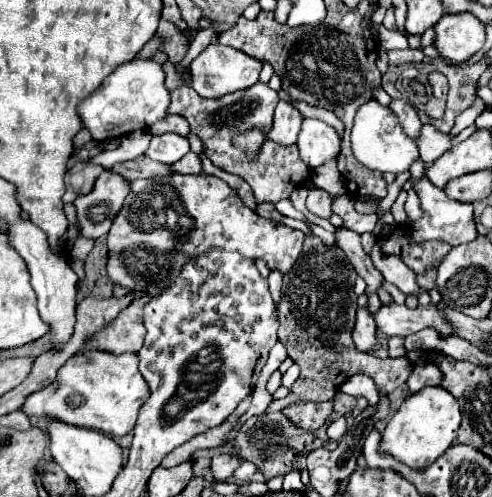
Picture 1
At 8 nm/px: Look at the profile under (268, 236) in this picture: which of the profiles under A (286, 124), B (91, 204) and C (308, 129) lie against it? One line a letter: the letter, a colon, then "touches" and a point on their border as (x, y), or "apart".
A: apart
B: touches (120, 208)
C: apart

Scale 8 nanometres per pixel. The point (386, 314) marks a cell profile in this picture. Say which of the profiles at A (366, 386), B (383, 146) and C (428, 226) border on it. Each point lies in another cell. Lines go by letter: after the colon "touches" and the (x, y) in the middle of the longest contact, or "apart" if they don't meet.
A: apart
B: apart
C: apart

